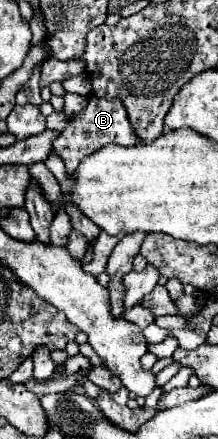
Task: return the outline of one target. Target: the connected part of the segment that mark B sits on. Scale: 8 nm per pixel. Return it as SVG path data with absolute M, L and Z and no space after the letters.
M90 98L88 106L80 114L70 118L68 126L54 140L54 152L64 160L68 174L74 174L82 158L94 154L96 150L100 150L104 144L110 144L110 142L120 146L132 146L132 144L138 144L140 138L136 138L136 132L132 130L132 124L128 122L128 114L120 100Z

